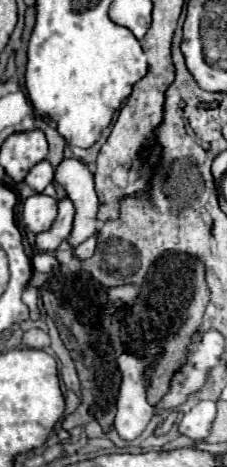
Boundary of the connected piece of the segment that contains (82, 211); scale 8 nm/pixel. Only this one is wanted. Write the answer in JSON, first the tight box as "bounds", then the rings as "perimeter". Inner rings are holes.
{"bounds":[55,158,99,248],"perimeter":[[[69,158],[63,160],[55,170],[55,180],[67,190],[67,196],[75,204],[75,222],[67,242],[75,248],[93,236],[99,228],[97,220],[97,194],[93,184],[93,172],[83,162]]]}

